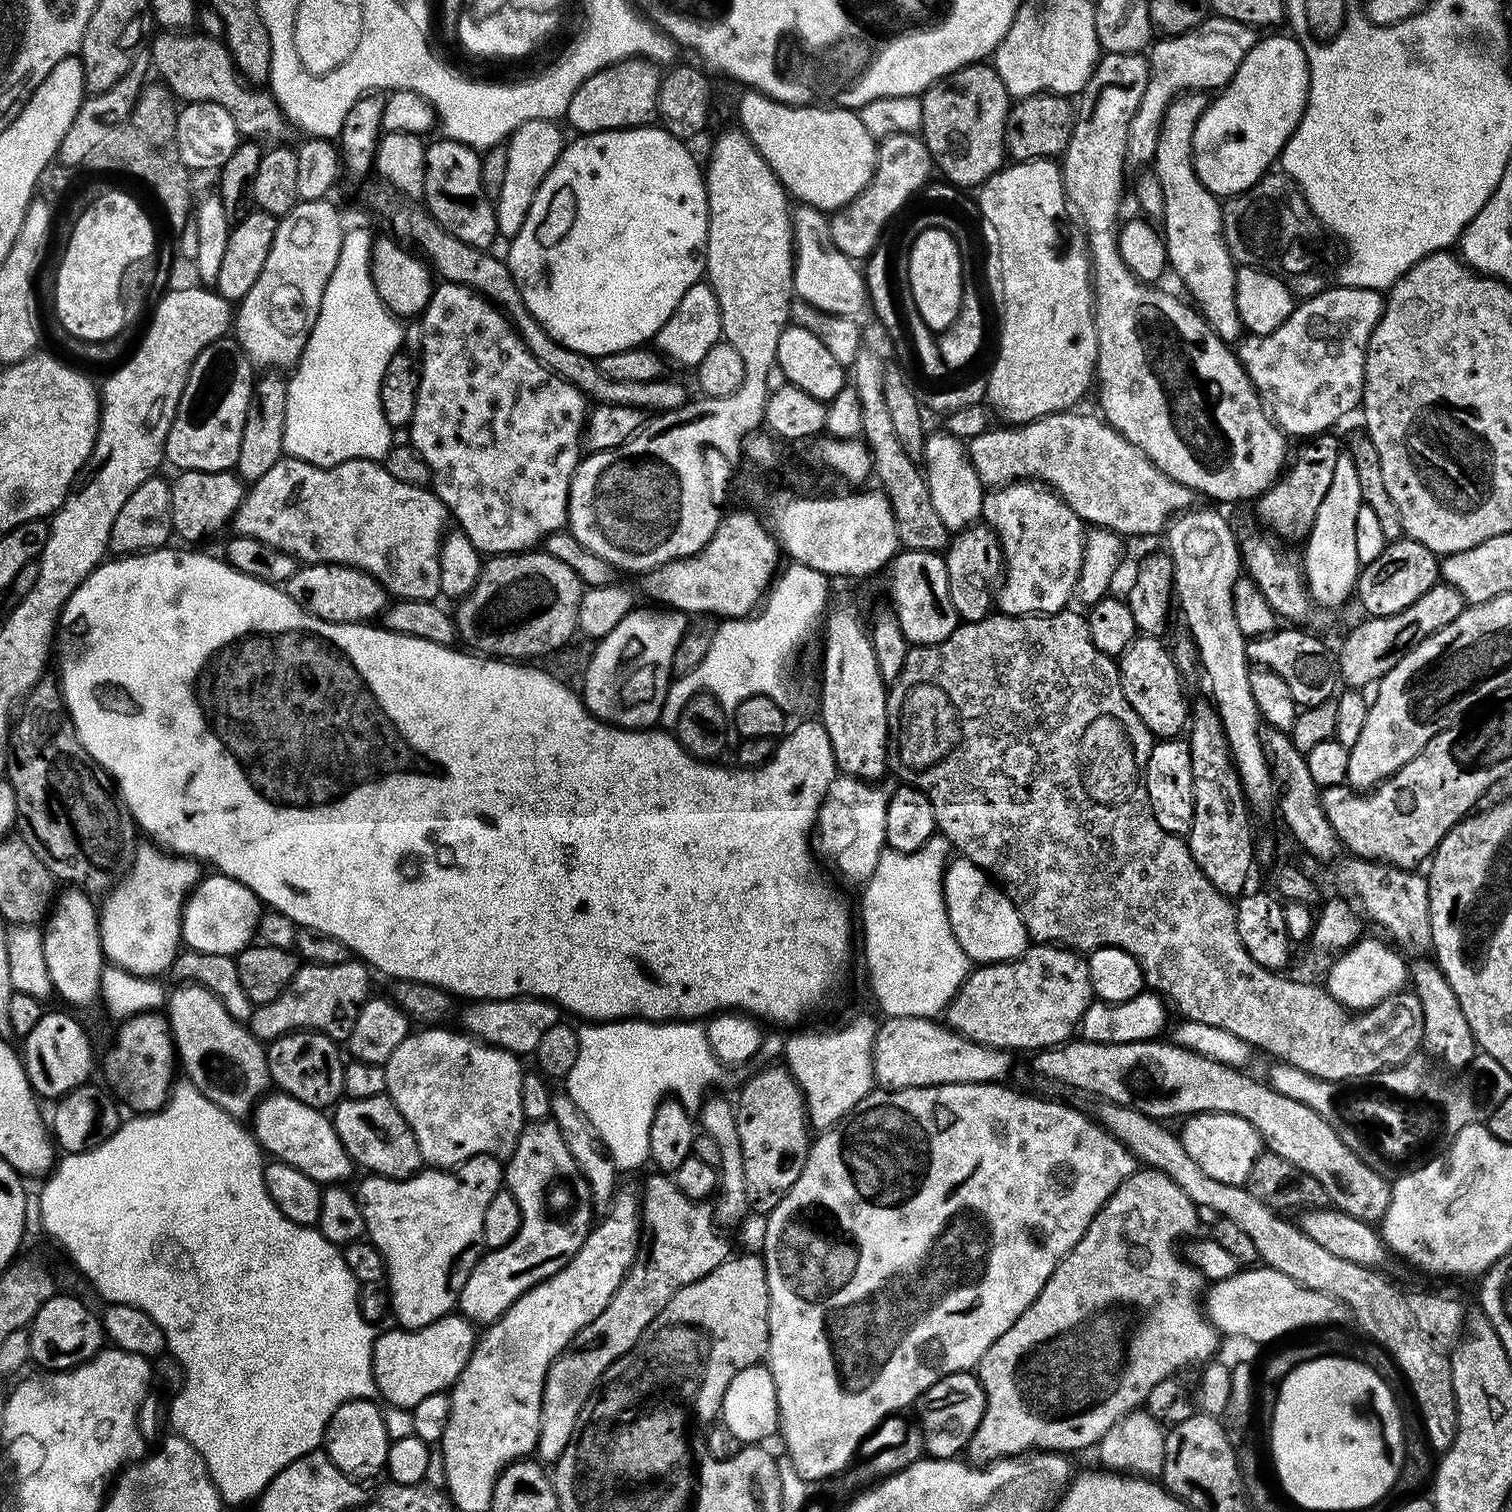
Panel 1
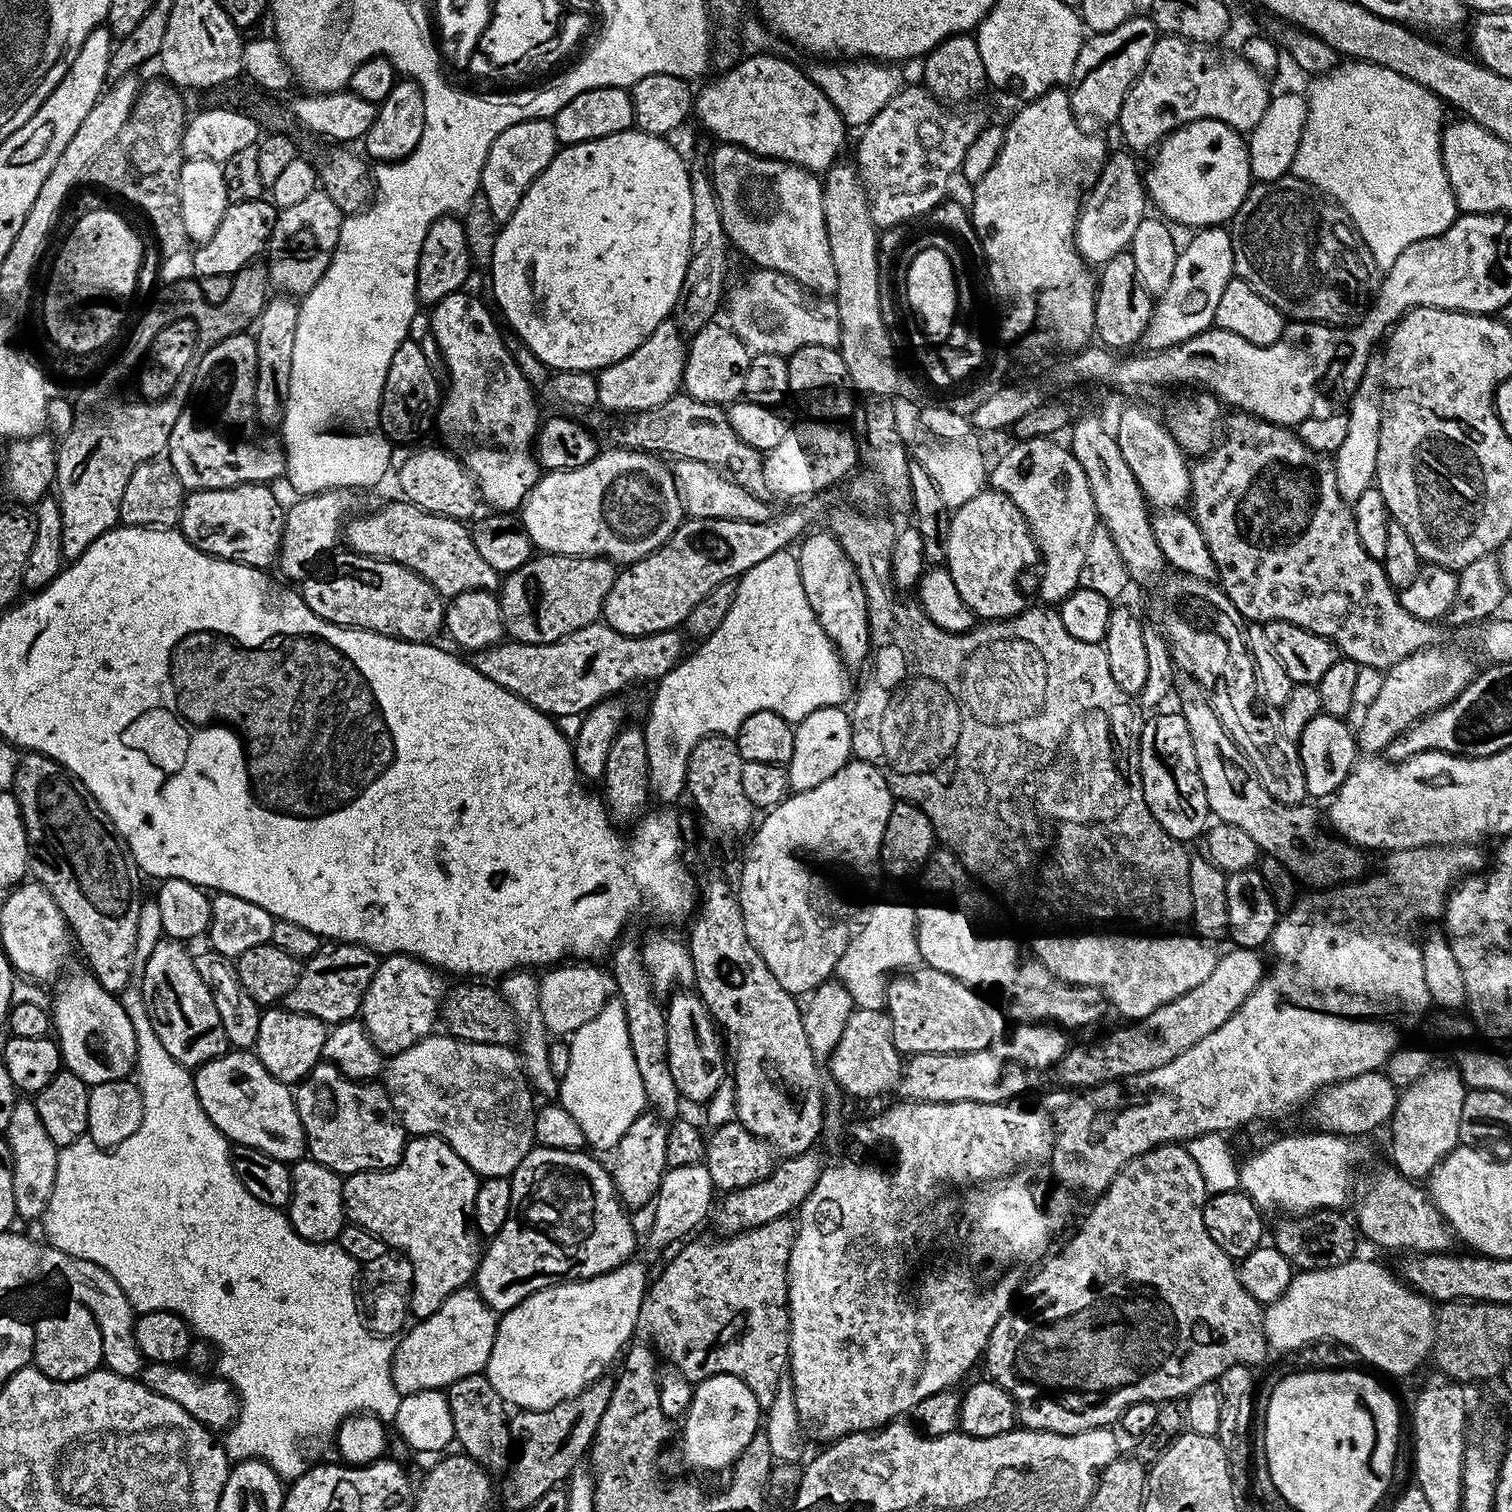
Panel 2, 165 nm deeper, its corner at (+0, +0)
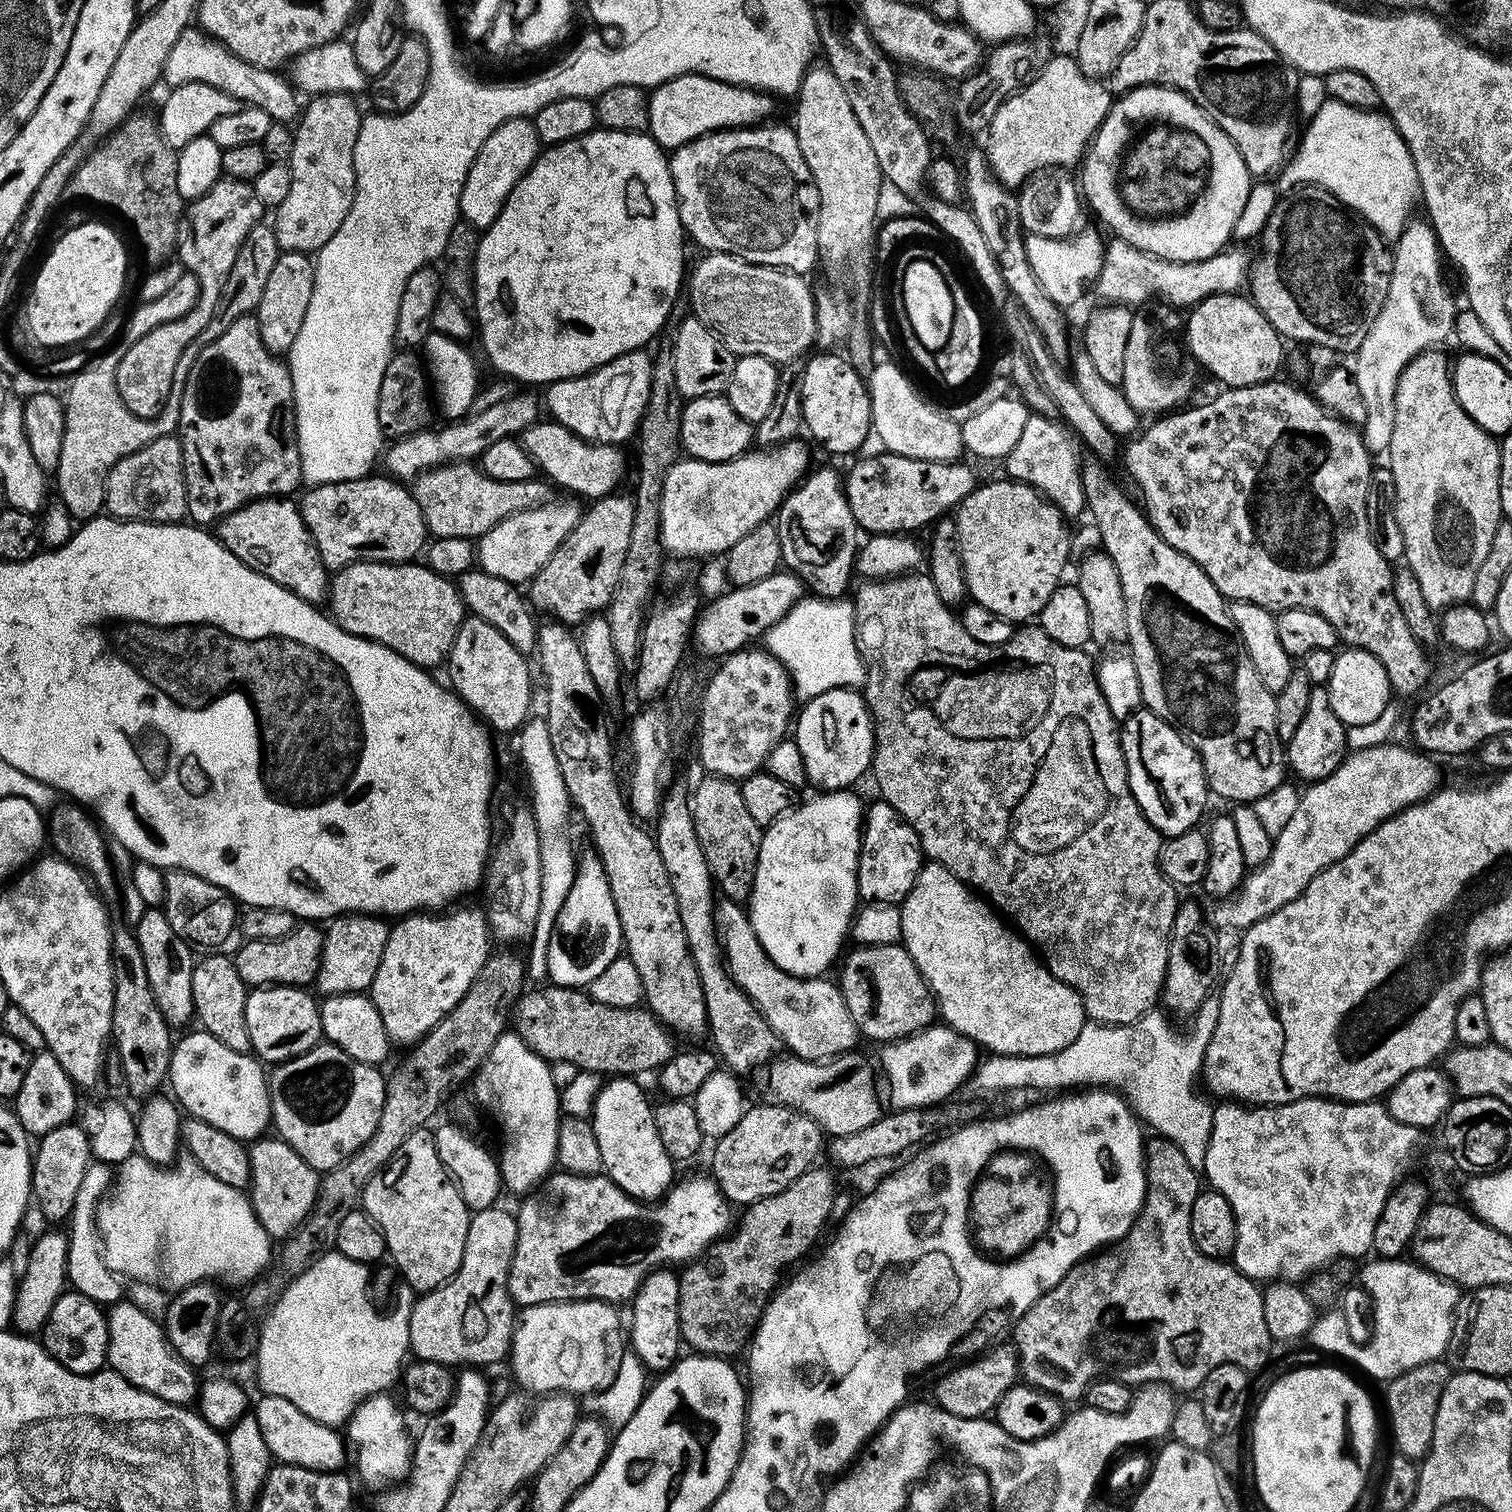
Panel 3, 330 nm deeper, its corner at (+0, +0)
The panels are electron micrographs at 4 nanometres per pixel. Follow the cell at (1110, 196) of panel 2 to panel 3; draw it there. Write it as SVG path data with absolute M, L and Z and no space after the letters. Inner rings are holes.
M1087 228L1077 231L1071 238L1063 240L1031 234L1024 237L1026 258L1030 264L1030 270L1034 272L1034 278L1038 280L1042 290L1046 290L1049 298L1064 310L1068 310L1071 304L1076 304L1083 298L1084 291L1087 288L1089 291L1090 282L1099 277L1104 265L1106 240L1103 240L1094 229Z

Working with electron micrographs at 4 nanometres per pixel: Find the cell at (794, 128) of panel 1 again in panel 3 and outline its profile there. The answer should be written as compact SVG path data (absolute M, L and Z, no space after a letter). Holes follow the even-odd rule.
M687 72L673 76L664 84L657 84L648 92L646 132L661 148L675 150L708 132L759 125L771 117L768 115L775 110L775 103L777 101L767 92L757 92L754 88L743 88L741 84L727 84L697 72Z

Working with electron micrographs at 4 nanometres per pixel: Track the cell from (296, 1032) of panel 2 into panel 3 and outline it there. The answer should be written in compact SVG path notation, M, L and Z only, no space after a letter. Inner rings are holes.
M274 984L251 989L246 998L246 1030L250 1034L252 1052L265 1065L281 1064L290 1058L306 1054L315 1044L321 1043L320 1004L311 991L302 988Z

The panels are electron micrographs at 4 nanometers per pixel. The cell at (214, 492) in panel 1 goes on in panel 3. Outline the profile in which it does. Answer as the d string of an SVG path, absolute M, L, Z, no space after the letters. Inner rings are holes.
M268 496L264 500L252 500L223 516L215 525L214 535L250 570L270 578L270 582L278 582L278 586L290 590L298 598L320 602L327 597L330 572L322 562L295 499Z

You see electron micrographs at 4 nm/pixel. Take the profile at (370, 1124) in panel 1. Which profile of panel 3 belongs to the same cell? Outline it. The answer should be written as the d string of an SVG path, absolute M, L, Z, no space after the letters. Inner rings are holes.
M327 1042L315 1044L306 1054L275 1065L267 1073L275 1135L289 1144L318 1174L337 1168L363 1144L370 1142L374 1130L378 1130L386 1091L386 1076L380 1071L377 1065L358 1062L350 1058L346 1050Z

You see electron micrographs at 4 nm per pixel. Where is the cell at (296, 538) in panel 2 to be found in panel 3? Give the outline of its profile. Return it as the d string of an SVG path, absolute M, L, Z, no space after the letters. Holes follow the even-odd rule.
M369 474L350 482L318 484L309 487L304 497L299 497L300 513L325 568L345 568L359 560L407 564L425 551L430 533L411 491L395 478L376 475Z

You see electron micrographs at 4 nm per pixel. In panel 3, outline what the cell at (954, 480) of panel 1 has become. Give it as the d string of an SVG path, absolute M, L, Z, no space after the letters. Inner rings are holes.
M877 363L867 375L868 397L872 403L872 432L889 452L923 460L960 460L964 443L960 425L946 418L938 407L931 408L916 393L908 376L896 364Z

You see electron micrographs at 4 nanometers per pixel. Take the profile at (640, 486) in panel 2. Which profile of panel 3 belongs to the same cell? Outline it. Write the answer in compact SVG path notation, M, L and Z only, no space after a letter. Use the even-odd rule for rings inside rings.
M552 498L537 508L523 508L513 516L507 516L501 524L493 526L486 535L479 537L474 548L479 571L517 586L531 581L532 577L538 574L538 570L542 570L542 566L550 562L554 550L558 550L570 530L574 530L574 526L580 521L581 505L576 505L575 499L564 499L568 500Z

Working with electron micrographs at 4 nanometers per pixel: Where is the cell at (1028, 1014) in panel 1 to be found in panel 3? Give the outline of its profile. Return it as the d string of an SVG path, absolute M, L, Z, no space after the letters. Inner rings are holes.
M903 943L884 945L870 945L853 947L853 952L848 957L843 957L844 965L840 968L838 987L842 998L846 1002L846 1010L850 1010L850 1018L854 1018L857 1033L861 1037L869 1036L879 1042L900 1040L903 1036L913 1036L929 1027L937 1019L938 1009L936 998L928 988L927 982L922 978L914 958L904 949Z

